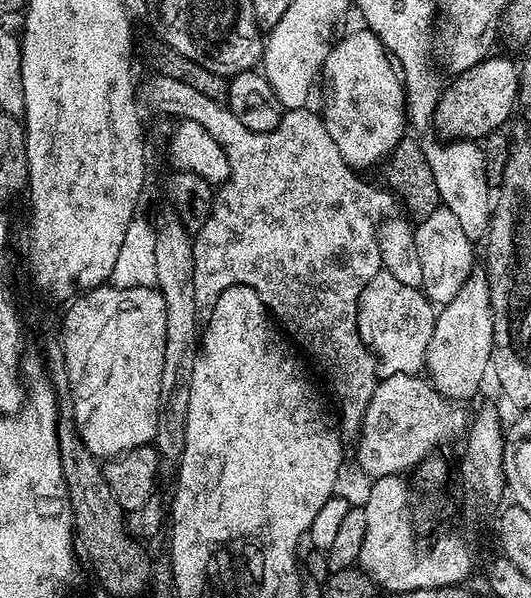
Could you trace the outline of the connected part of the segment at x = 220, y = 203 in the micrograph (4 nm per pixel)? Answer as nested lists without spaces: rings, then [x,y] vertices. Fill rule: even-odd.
[[[159,73],[154,77],[158,78],[152,79],[146,86],[147,100],[152,105],[159,106],[162,110],[167,110],[170,114],[174,114],[179,110],[179,115],[192,119],[196,124],[200,124],[200,128],[208,128],[208,136],[212,136],[212,140],[216,140],[216,144],[220,144],[220,148],[224,148],[224,156],[228,156],[230,179],[217,187],[214,203],[212,204],[212,212],[208,216],[208,220],[197,227],[198,234],[196,230],[192,238],[194,244],[194,287],[196,288],[196,308],[199,315],[209,315],[211,306],[216,304],[216,300],[220,296],[220,292],[224,292],[224,288],[232,288],[233,286],[252,288],[256,292],[256,296],[260,296],[260,300],[264,300],[266,309],[270,311],[275,323],[303,351],[306,349],[314,357],[315,364],[322,369],[323,376],[330,381],[330,390],[334,393],[334,398],[338,401],[339,408],[342,409],[340,429],[343,435],[350,440],[357,439],[358,432],[362,429],[362,417],[372,400],[372,392],[380,381],[378,363],[364,337],[363,331],[360,329],[358,301],[368,284],[368,280],[372,280],[372,276],[376,276],[379,270],[382,269],[380,247],[377,244],[378,228],[388,218],[391,213],[389,210],[393,208],[394,202],[396,206],[395,195],[386,188],[377,190],[376,187],[369,186],[364,179],[357,178],[354,175],[357,174],[355,167],[349,166],[344,160],[344,156],[340,156],[340,148],[336,148],[336,140],[332,140],[332,136],[328,136],[328,130],[326,125],[322,123],[321,117],[315,111],[313,114],[310,108],[286,110],[282,115],[280,124],[272,132],[252,132],[248,128],[244,128],[244,124],[240,124],[240,120],[236,120],[236,116],[230,111],[229,106],[223,104],[219,99],[204,96],[202,92],[196,92],[196,88],[188,88],[188,84],[184,84],[180,80],[172,80],[167,74]]]

